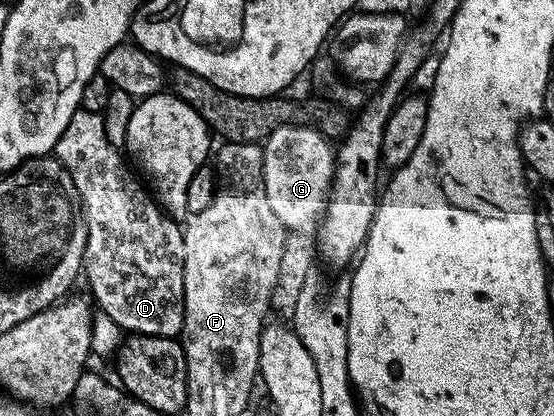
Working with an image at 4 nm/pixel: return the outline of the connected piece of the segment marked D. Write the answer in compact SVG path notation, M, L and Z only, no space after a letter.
M80 107L73 119L69 119L69 127L61 131L53 155L69 171L83 205L87 242L81 273L84 278L87 276L87 285L95 296L94 304L99 304L101 312L128 334L178 338L183 332L182 228L163 212L148 190L147 193L143 190L144 182L131 174L130 167L123 162L124 154L107 137L102 113Z

